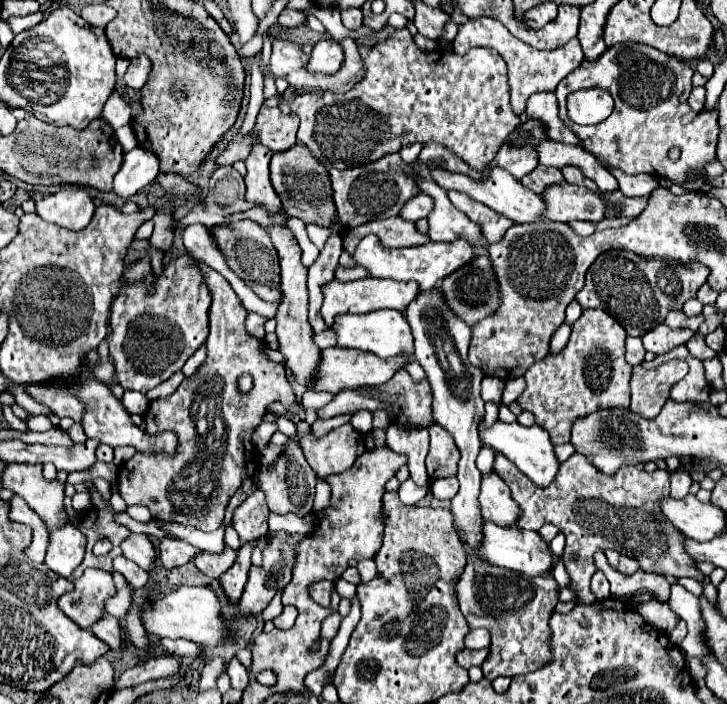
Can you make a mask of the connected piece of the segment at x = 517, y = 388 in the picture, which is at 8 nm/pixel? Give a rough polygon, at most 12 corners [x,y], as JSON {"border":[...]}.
{"border":[[522,378],[508,380],[502,402],[508,406],[524,390]]}

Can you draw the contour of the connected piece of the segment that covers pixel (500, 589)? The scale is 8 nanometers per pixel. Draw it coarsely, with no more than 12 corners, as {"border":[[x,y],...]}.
{"border":[[482,560],[456,582],[470,626],[492,636],[486,680],[552,662],[552,570]]}

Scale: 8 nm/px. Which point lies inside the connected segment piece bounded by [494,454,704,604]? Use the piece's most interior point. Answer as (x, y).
(594, 512)

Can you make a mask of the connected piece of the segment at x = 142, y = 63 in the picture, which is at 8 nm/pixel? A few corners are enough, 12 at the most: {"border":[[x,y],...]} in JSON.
{"border":[[148,56],[132,60],[124,80],[140,90],[152,74]]}

